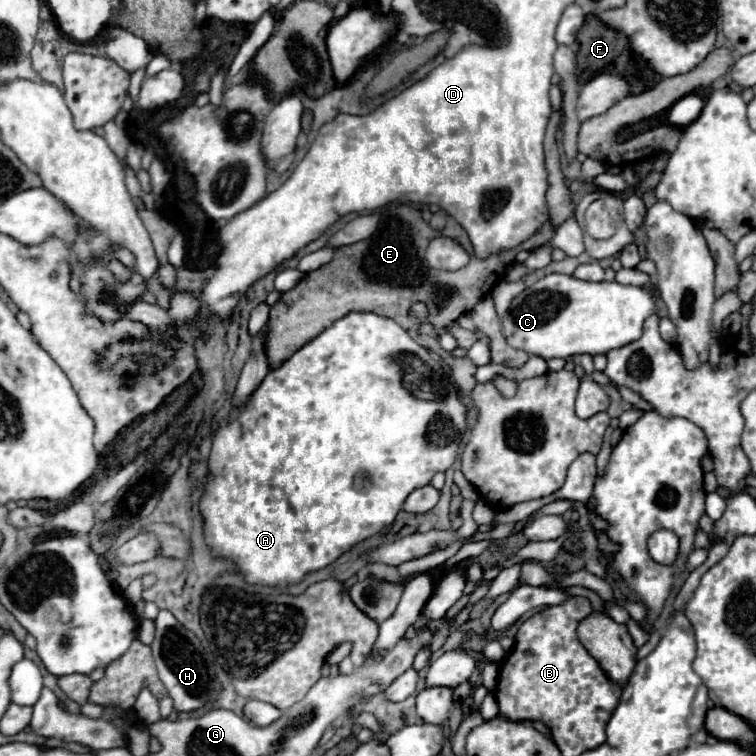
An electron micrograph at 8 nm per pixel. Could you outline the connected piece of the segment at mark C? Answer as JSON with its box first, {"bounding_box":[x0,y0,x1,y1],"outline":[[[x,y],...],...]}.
{"bounding_box":[502,273,656,359],"outline":[[[550,273],[538,279],[534,285],[526,287],[518,297],[514,297],[510,309],[502,317],[502,335],[506,337],[508,345],[520,351],[526,351],[528,355],[538,355],[544,359],[554,357],[572,357],[580,353],[608,353],[610,349],[628,345],[630,341],[636,341],[642,335],[644,319],[650,317],[656,311],[654,295],[642,287],[634,285],[620,285],[620,283],[588,283],[578,281],[576,277],[562,275],[562,273]]]}

